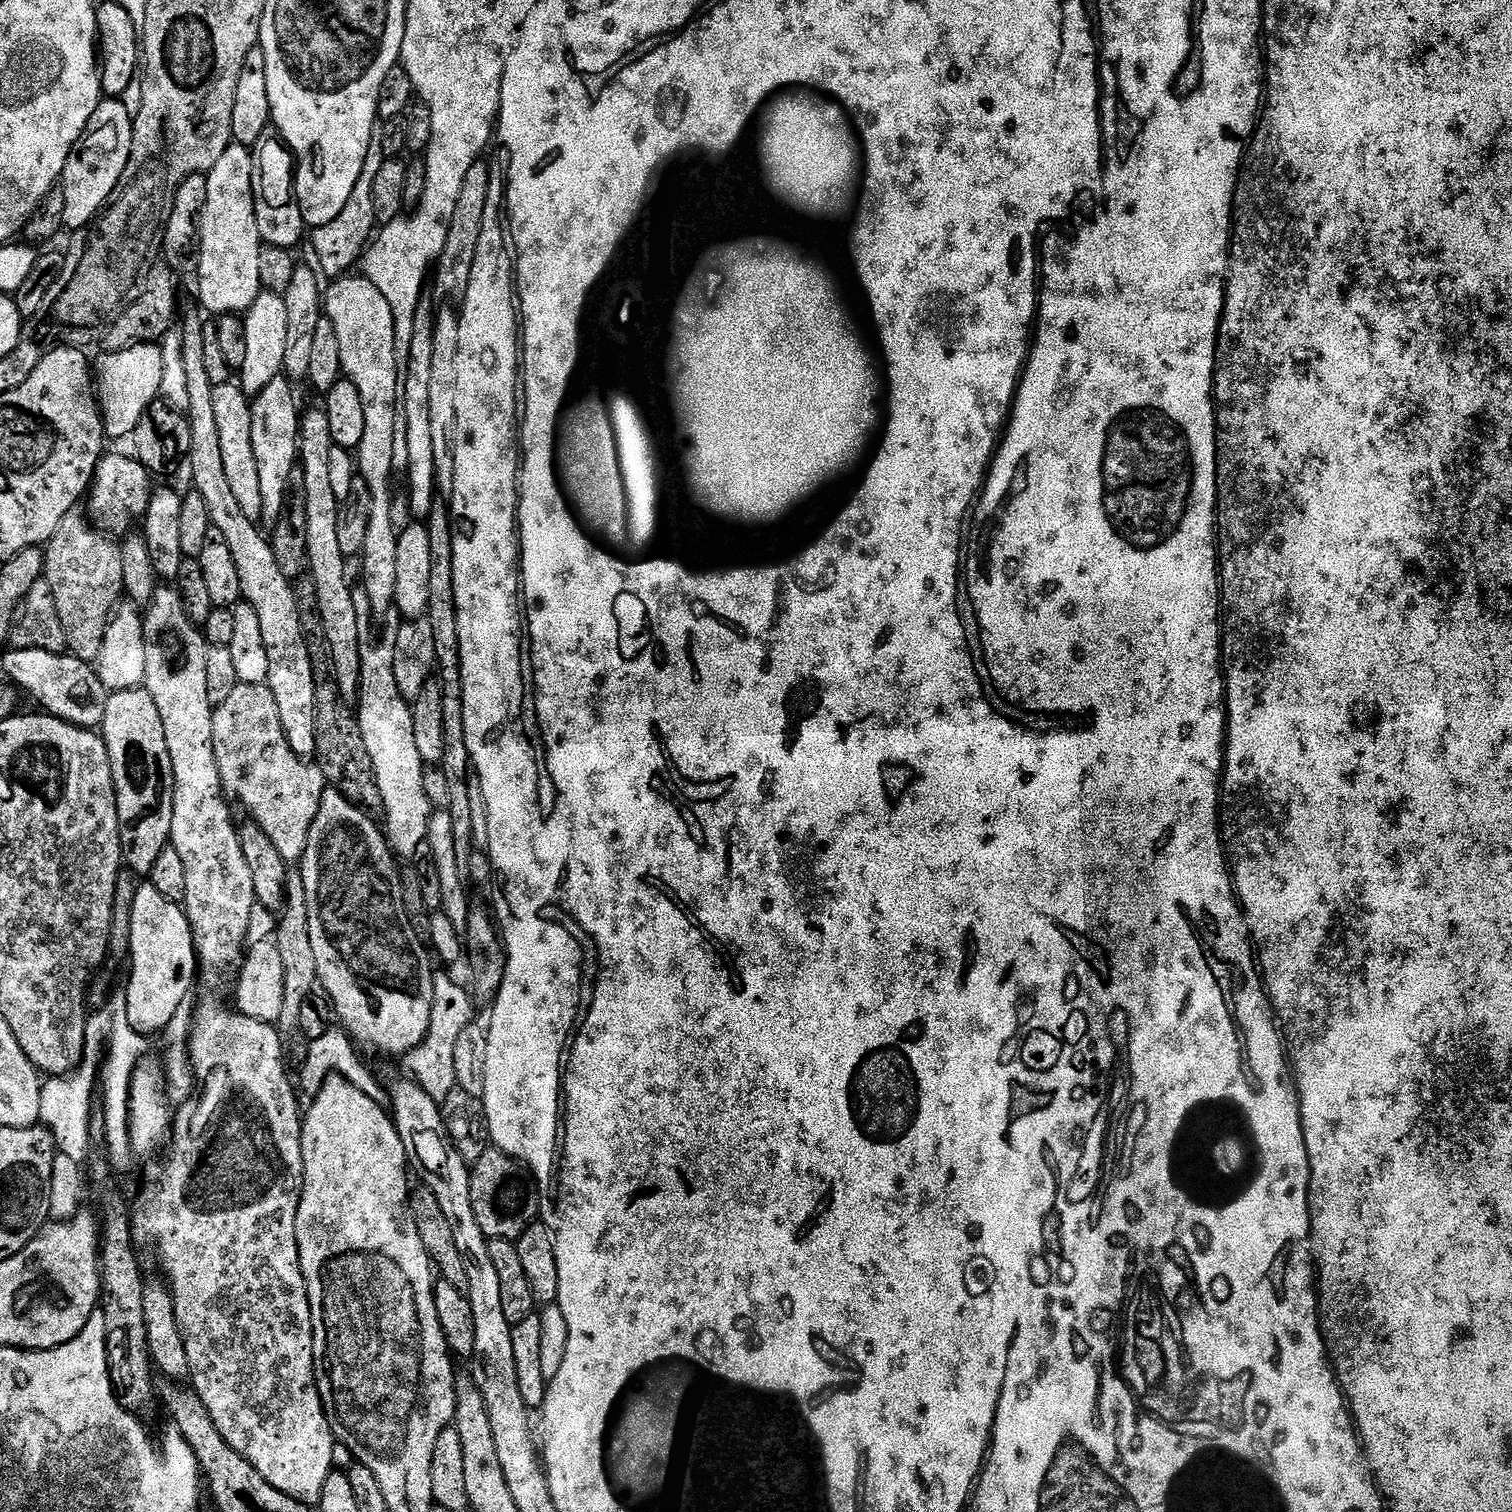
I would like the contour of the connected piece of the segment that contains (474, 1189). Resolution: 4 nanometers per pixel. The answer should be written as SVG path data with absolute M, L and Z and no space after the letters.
M489 1146L482 1158L470 1168L470 1202L474 1202L474 1218L489 1240L517 1241L529 1226L537 1223L540 1214L540 1192L532 1173L513 1156L507 1156L495 1146Z

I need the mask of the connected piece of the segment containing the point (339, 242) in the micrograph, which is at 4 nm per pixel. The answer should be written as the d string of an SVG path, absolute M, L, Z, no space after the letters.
M374 138L366 152L362 178L358 180L358 186L355 188L353 199L346 204L344 210L342 210L341 214L338 214L337 218L334 218L333 222L311 231L312 250L317 260L315 263L325 277L328 275L328 278L338 278L345 275L351 269L349 267L351 265L353 267L359 261L364 248L367 247L370 237L376 228L373 202L370 197L372 195L374 177L378 174L379 167L382 166L384 159L381 142L378 138Z

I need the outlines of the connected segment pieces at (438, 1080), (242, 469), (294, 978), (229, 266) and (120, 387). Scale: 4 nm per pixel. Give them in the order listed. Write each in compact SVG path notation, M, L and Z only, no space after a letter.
M434 975L434 1006L431 1010L428 1033L423 1042L407 1053L402 1060L407 1070L405 1073L439 1104L444 1102L450 1090L457 1087L454 1070L455 1045L462 1030L475 1019L472 1010L473 997L465 985L464 988L458 981L451 980L448 976Z
M229 382L213 387L214 422L218 422L218 446L222 446L222 463L226 469L226 478L230 482L242 514L254 521L262 514L262 494L258 483L258 462L254 462L254 438L250 430L252 421L252 402L239 383Z
M298 874L289 875L288 893L284 899L284 910L279 913L276 921L274 943L278 954L282 954L282 974L284 975L282 1014L278 1021L278 1028L281 1033L292 1034L298 1029L302 1002L306 1002L306 998L313 995L318 984L314 966L314 946L310 946L310 914L306 906L306 890Z
M233 143L214 162L214 166L206 173L208 185L206 186L206 206L200 215L200 255L198 257L198 277L200 276L200 304L211 314L243 314L248 311L249 306L260 296L262 287L258 278L258 254L262 247L262 241L258 234L258 222L254 218L254 198L252 197L252 153L243 144Z
M135 344L121 352L104 352L94 360L94 384L98 389L104 434L109 441L131 437L142 414L159 397L162 386L162 350L160 344Z

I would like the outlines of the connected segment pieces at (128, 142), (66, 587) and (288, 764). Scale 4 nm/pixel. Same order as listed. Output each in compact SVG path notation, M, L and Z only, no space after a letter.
M120 98L101 99L98 110L90 118L86 130L78 138L73 146L70 158L64 167L64 175L58 181L58 190L64 196L64 228L76 228L72 230L83 230L94 217L96 217L101 206L110 198L114 186L118 186L118 178L122 178L122 170L126 170L126 162L130 158L130 146L132 145L132 122L134 116L126 112Z
M73 510L58 522L58 530L54 530L44 548L43 579L48 580L50 590L54 590L58 618L66 633L66 649L78 659L89 662L95 662L102 650L102 638L124 590L120 544L111 538L93 527L83 511Z
M242 684L230 693L226 702L215 705L212 710L212 745L216 755L216 765L220 771L220 786L229 801L241 804L249 812L251 823L261 828L278 848L278 854L289 862L299 861L306 848L306 838L314 822L314 814L326 791L326 781L320 765L305 762L295 756L286 742L282 730L282 718L278 718L278 702L267 684Z

